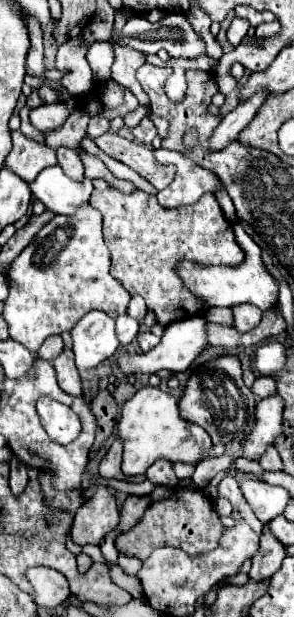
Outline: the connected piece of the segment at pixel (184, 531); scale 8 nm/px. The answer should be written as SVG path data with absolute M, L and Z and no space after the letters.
M173 487L173 493L169 499L151 503L145 509L145 515L139 519L139 523L131 531L117 535L115 547L119 549L119 553L137 557L141 561L145 561L153 549L159 549L165 545L179 547L187 555L197 557L197 555L209 553L217 547L219 535L223 529L225 527L221 525L219 515L215 513L215 507L213 507L213 501L209 499L209 495L201 493L201 489L187 491L181 487Z

